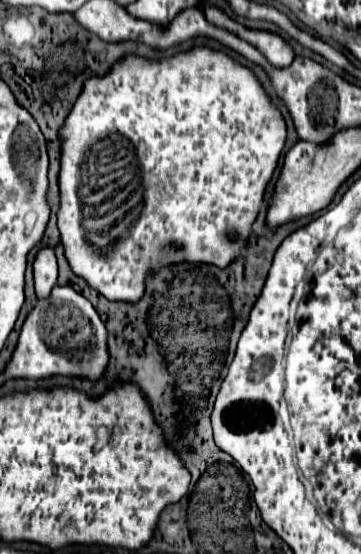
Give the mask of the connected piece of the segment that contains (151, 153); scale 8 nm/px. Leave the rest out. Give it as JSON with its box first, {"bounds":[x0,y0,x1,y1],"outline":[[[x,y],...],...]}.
{"bounds":[57,47,287,303],"outline":[[[193,47],[191,51],[177,53],[165,59],[145,59],[139,55],[125,55],[109,75],[101,79],[87,79],[81,95],[77,97],[73,109],[69,111],[61,127],[61,171],[59,171],[59,211],[57,227],[61,233],[61,243],[71,271],[81,277],[91,289],[109,301],[137,303],[145,293],[145,279],[153,275],[157,267],[169,267],[177,263],[209,263],[217,267],[227,267],[233,259],[241,257],[249,243],[253,223],[261,211],[265,191],[273,173],[277,169],[279,155],[287,141],[287,125],[273,105],[263,85],[251,69],[237,63],[221,51],[209,47]]]}

